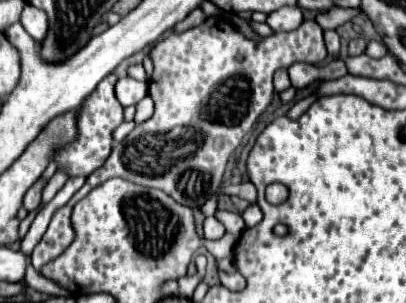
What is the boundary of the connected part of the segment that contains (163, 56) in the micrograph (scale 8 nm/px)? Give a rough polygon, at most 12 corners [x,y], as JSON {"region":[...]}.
{"region":[[222,16],[152,48],[154,114],[58,208],[30,264],[110,180],[202,206],[272,104],[326,58],[304,20],[256,44]]}

